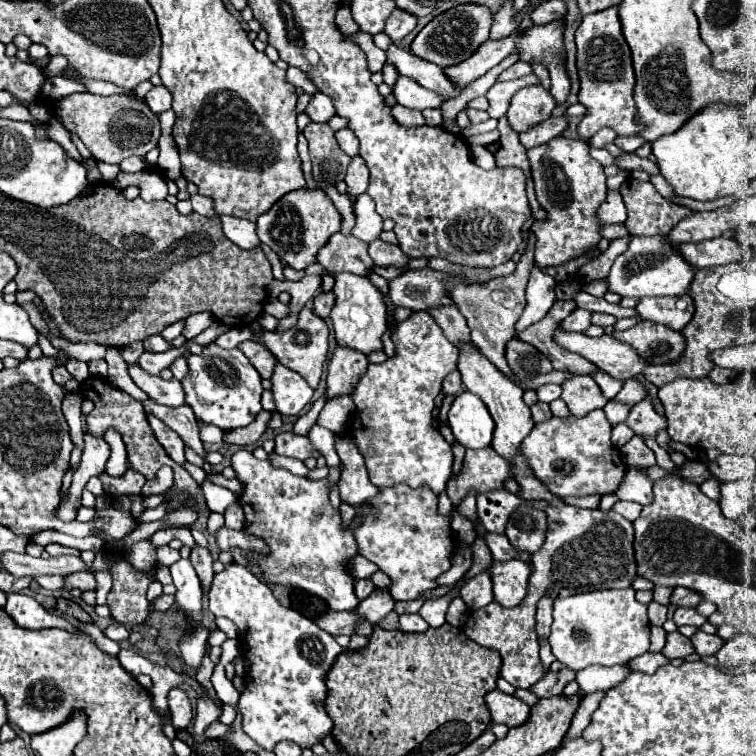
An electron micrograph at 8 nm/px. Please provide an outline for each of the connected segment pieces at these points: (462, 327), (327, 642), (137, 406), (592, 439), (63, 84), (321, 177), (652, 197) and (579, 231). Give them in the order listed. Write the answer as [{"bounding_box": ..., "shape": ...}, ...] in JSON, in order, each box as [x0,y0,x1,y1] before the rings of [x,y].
[{"bounding_box":[429,304,471,348],"shape":[[[449,304],[449,306],[441,306],[441,308],[433,308],[429,310],[431,316],[435,318],[435,322],[441,326],[443,334],[447,336],[447,340],[451,344],[455,344],[457,348],[461,344],[469,344],[471,338],[469,338],[469,328],[467,328],[467,322],[463,318],[463,314],[457,310],[455,304]]]},{"bounding_box":[209,564,343,752],"shape":[[[231,564],[215,574],[209,612],[235,622],[241,650],[251,662],[245,690],[239,698],[245,734],[269,752],[281,740],[291,740],[301,748],[323,742],[333,730],[333,720],[325,712],[325,678],[343,652],[335,638],[299,612],[281,606],[271,590],[241,564]]]},{"bounding_box":[79,378,199,502],"shape":[[[87,378],[85,382],[81,382],[79,392],[83,394],[83,398],[89,398],[89,400],[95,402],[93,412],[87,416],[87,430],[89,430],[89,434],[103,436],[103,430],[107,430],[109,426],[117,428],[121,432],[121,436],[123,436],[125,446],[127,446],[127,456],[129,456],[129,462],[131,462],[133,470],[141,472],[147,480],[151,480],[151,478],[155,478],[157,470],[163,464],[167,464],[167,466],[173,468],[173,472],[175,472],[175,486],[167,492],[165,502],[175,500],[175,494],[177,492],[187,492],[187,494],[193,494],[193,496],[199,494],[199,484],[189,476],[189,472],[183,466],[175,464],[167,456],[167,452],[163,450],[163,446],[153,436],[153,430],[149,428],[149,422],[147,422],[147,416],[145,416],[145,410],[143,410],[143,404],[141,402],[137,402],[135,398],[131,398],[127,392],[123,392],[119,388],[115,388],[115,390],[109,388],[109,384],[103,378]]]},{"bounding_box":[521,410,627,498],"shape":[[[593,410],[583,418],[553,416],[535,424],[523,440],[521,452],[527,456],[533,474],[561,498],[615,492],[627,472],[619,450],[611,444],[611,424],[603,410]]]},{"bounding_box":[43,76,87,98],"shape":[[[61,76],[47,78],[47,82],[43,84],[43,96],[57,98],[57,96],[69,96],[75,92],[87,92],[85,84],[81,84],[79,80],[67,80]]]},{"bounding_box":[303,124,351,184],"shape":[[[307,124],[303,130],[309,140],[309,156],[313,162],[313,178],[319,184],[335,184],[345,178],[351,158],[339,148],[335,132],[329,124]]]},{"bounding_box":[619,178,691,236],"shape":[[[629,178],[625,184],[621,184],[619,192],[627,208],[625,228],[635,236],[667,234],[679,220],[691,214],[691,210],[677,206],[657,194],[651,182]]]},{"bounding_box":[527,136,607,268],"shape":[[[557,136],[543,146],[527,150],[527,156],[537,200],[547,214],[545,220],[535,220],[531,226],[535,234],[535,262],[541,268],[555,268],[595,250],[603,238],[597,210],[605,202],[607,186],[603,166],[591,158],[589,144]]]}]

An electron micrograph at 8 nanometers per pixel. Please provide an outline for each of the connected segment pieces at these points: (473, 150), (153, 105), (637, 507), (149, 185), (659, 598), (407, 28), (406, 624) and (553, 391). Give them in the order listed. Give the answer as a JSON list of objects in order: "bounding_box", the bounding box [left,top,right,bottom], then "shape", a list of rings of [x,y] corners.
[{"bounding_box":[470,146,496,170],"shape":[[[470,146],[470,154],[474,162],[482,168],[489,170],[496,167],[494,155],[484,146]]]},{"bounding_box":[145,86,171,114],"shape":[[[153,86],[147,96],[145,96],[149,108],[155,112],[155,114],[161,114],[165,110],[171,108],[171,92],[165,88],[165,86]]]},{"bounding_box":[613,502,643,520],"shape":[[[617,502],[615,506],[613,506],[613,510],[615,512],[619,512],[621,516],[625,516],[627,520],[637,520],[639,518],[639,514],[641,514],[641,510],[643,510],[643,506],[641,504],[637,504],[637,502]]]},{"bounding_box":[115,170,168,200],"shape":[[[143,170],[137,173],[117,174],[115,184],[117,190],[125,190],[127,186],[139,186],[141,188],[141,198],[143,200],[165,200],[168,196],[168,188],[164,180],[164,175],[160,170]]]},{"bounding_box":[653,586,673,606],"shape":[[[655,586],[653,588],[653,600],[663,604],[663,606],[669,606],[669,598],[671,598],[671,592],[673,588],[665,588],[665,586]]]},{"bounding_box":[385,8,417,42],"shape":[[[399,8],[391,12],[391,16],[387,18],[385,22],[385,34],[393,40],[393,42],[399,42],[401,38],[405,38],[417,24],[417,18],[415,16],[409,16],[409,12],[401,12]]]},{"bounding_box":[401,614,429,632],"shape":[[[403,614],[401,616],[401,630],[403,632],[425,632],[429,624],[419,614]]]},{"bounding_box":[537,384,561,402],"shape":[[[545,384],[545,386],[537,388],[537,398],[541,402],[553,402],[559,396],[561,396],[561,386],[557,386],[557,384]]]}]

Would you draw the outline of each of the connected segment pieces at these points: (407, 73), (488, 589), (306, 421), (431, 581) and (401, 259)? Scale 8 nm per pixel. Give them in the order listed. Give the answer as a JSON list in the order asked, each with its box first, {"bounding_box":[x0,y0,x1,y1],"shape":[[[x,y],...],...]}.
[{"bounding_box":[385,44,461,98],"shape":[[[391,44],[385,50],[385,54],[387,54],[387,62],[385,64],[395,66],[399,76],[411,78],[417,84],[421,84],[423,88],[441,92],[441,94],[451,96],[451,98],[455,98],[461,92],[461,88],[453,88],[453,84],[449,84],[449,80],[445,80],[443,70],[437,68],[435,64],[429,64],[429,62],[417,58],[411,52],[397,48],[395,44]]]},{"bounding_box":[459,570,493,610],"shape":[[[483,570],[481,574],[467,580],[467,584],[461,588],[459,596],[471,610],[485,608],[493,602],[493,584],[491,584],[491,572]]]},{"bounding_box":[293,398,325,434],"shape":[[[319,398],[319,400],[311,406],[307,414],[299,417],[293,430],[297,430],[299,434],[307,434],[307,432],[311,430],[311,427],[317,422],[319,410],[321,410],[323,406],[325,406],[325,398]]]},{"bounding_box":[353,484,457,600],"shape":[[[397,484],[381,488],[375,498],[367,500],[367,506],[353,536],[359,554],[389,576],[391,584],[387,590],[393,600],[417,600],[423,592],[437,588],[437,576],[451,568],[451,556],[457,550],[449,518],[437,510],[437,494],[427,486],[411,488],[407,484]]]},{"bounding_box":[369,240,409,270],"shape":[[[373,240],[369,244],[369,256],[375,260],[377,266],[399,266],[405,270],[409,258],[401,252],[399,246],[393,246],[393,244],[387,244],[383,240]]]}]

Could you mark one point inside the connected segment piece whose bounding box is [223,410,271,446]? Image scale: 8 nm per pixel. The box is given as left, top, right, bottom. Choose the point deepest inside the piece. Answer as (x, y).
(250, 434)

